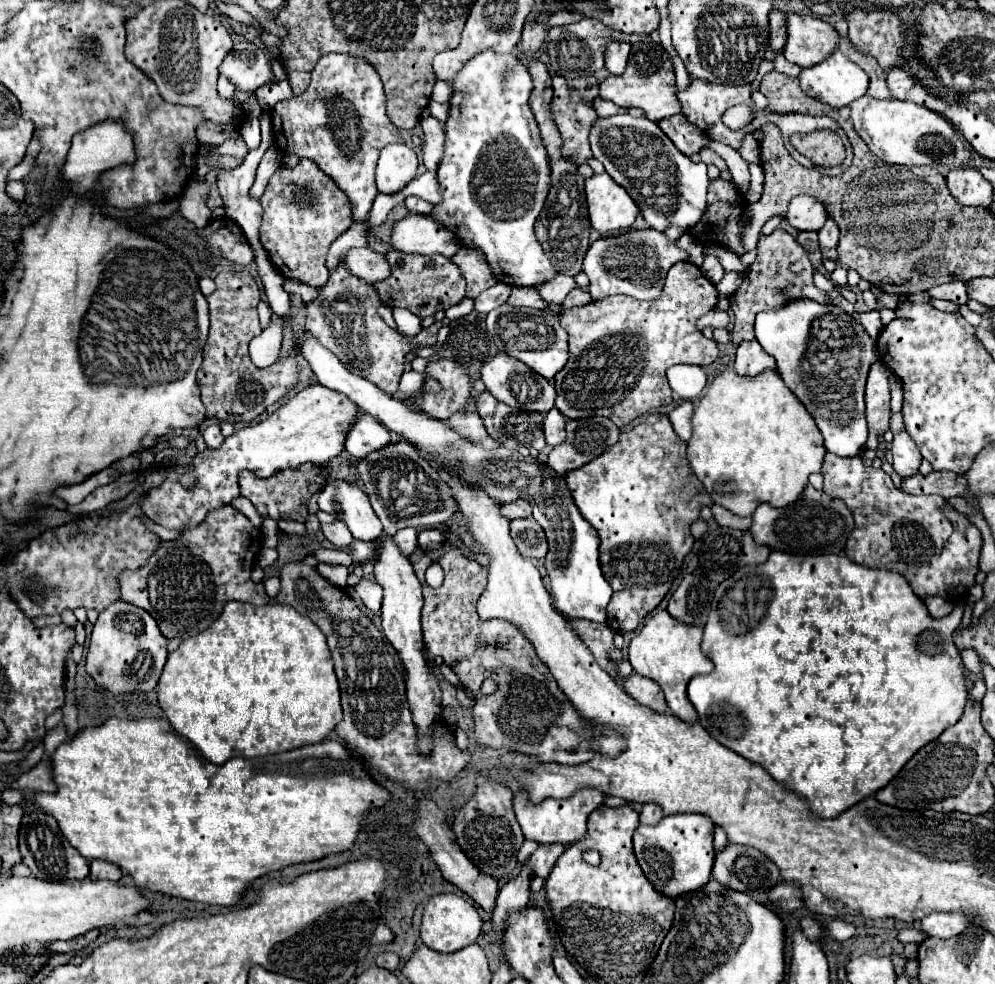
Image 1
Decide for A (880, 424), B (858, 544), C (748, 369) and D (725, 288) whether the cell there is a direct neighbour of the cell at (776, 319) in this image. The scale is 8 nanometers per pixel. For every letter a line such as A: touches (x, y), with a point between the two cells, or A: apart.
A: touches (865, 402)
B: touches (842, 456)
C: touches (767, 352)
D: apart

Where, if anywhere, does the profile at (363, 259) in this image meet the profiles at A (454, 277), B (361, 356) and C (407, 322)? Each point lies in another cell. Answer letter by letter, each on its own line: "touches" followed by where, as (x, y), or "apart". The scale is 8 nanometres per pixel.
A: touches (390, 270)
B: touches (356, 275)
C: apart

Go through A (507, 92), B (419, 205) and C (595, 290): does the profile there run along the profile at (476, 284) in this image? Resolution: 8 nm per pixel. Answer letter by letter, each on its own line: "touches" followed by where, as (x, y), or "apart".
A: touches (485, 258)
B: apart
C: apart

